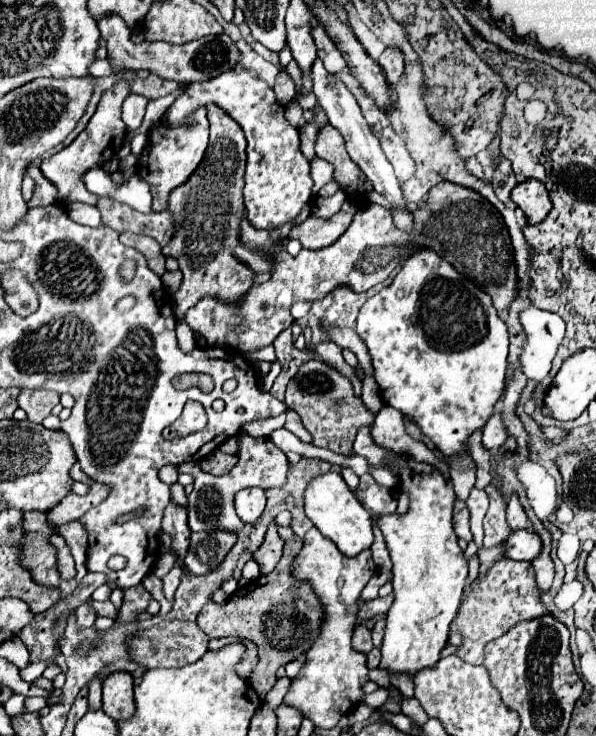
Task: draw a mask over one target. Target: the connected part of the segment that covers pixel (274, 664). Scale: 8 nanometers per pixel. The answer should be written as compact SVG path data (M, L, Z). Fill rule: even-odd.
M300 537L286 541L284 555L272 573L260 575L246 587L240 587L234 595L230 595L230 599L224 605L218 603L206 605L198 615L198 627L206 635L210 637L236 635L242 639L252 639L258 645L260 663L250 673L248 679L256 693L260 693L260 699L264 699L268 689L272 689L276 681L276 671L282 665L306 655L312 643L320 637L320 629L324 623L324 605L312 591L312 585L308 581L292 577L290 573L290 565L298 557L300 549L302 549Z

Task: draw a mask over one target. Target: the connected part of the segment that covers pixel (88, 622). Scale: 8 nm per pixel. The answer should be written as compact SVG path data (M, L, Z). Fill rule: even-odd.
M80 605L80 609L76 609L76 625L86 629L86 627L92 627L96 621L96 613L92 613L92 609L88 609L88 605Z

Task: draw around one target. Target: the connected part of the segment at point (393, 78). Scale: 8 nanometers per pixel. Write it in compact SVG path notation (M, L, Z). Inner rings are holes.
M386 47L384 53L380 55L378 63L384 69L384 75L386 75L388 83L394 85L404 71L404 53L398 47Z

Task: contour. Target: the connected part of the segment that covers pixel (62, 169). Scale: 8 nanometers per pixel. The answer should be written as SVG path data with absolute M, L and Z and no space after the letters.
M120 79L112 89L102 93L102 99L98 103L96 113L92 115L92 119L88 121L86 129L68 145L64 147L60 153L48 157L42 161L42 173L58 187L58 201L60 203L74 203L74 201L82 201L82 203L90 203L96 205L98 199L94 197L94 193L90 193L84 185L84 175L86 171L94 169L94 167L102 167L106 161L110 161L120 147L124 145L126 139L126 125L120 117L120 105L128 95L128 81Z

